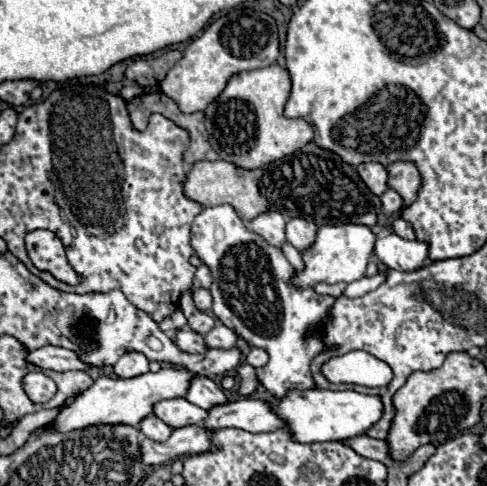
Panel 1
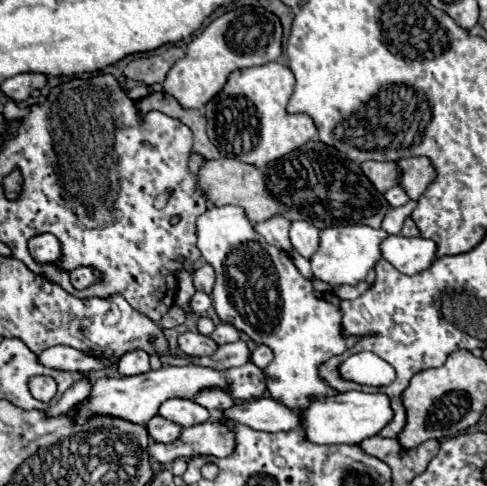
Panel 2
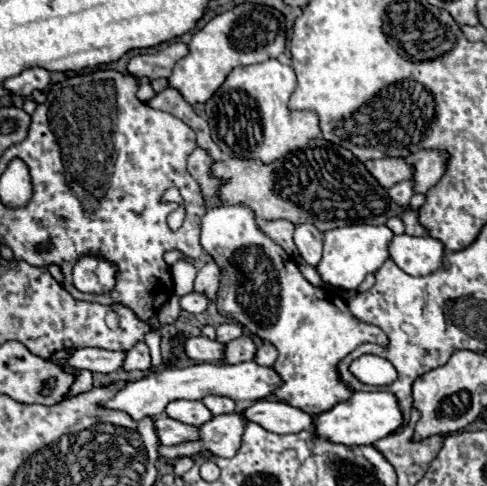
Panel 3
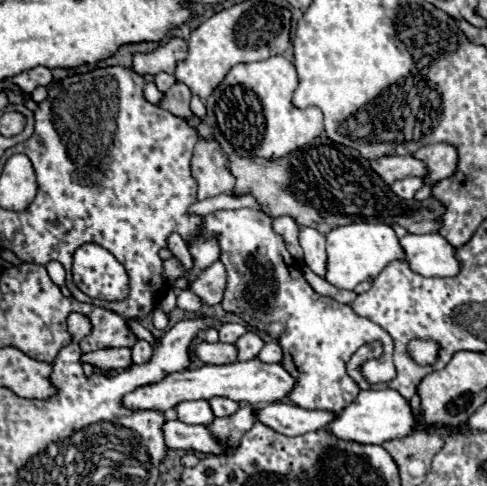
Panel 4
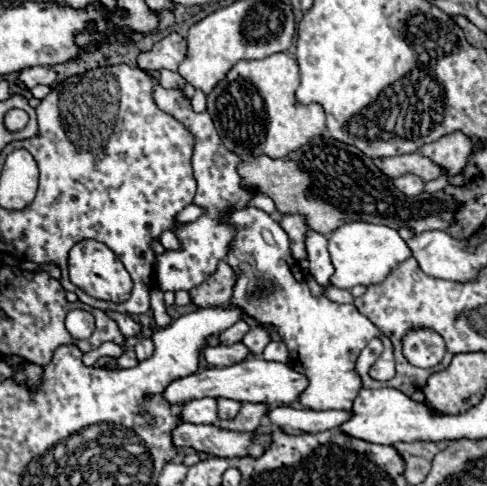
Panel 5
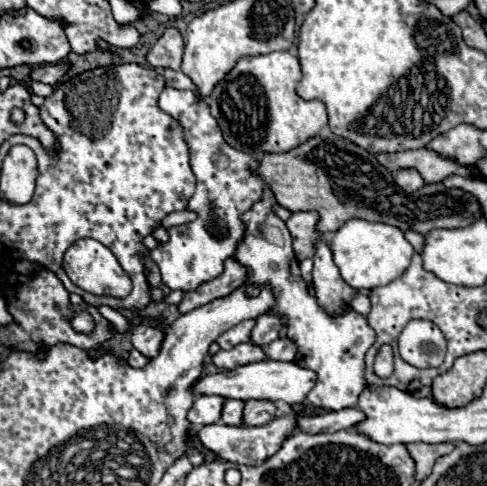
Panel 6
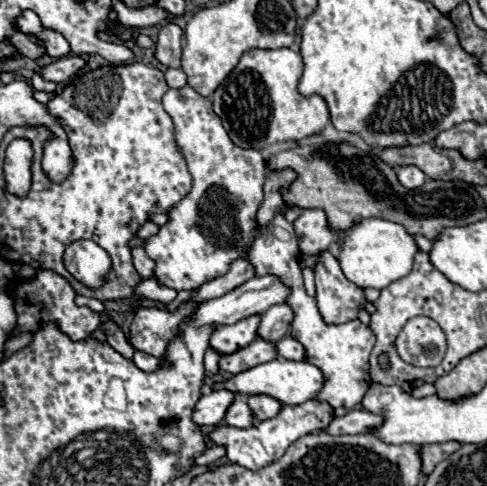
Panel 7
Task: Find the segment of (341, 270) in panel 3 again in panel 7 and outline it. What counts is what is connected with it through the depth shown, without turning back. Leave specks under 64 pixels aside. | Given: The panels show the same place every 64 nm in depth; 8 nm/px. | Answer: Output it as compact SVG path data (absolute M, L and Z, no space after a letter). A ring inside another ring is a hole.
M366 218L356 222L352 228L342 232L340 236L340 252L338 262L344 276L360 288L386 288L394 280L406 276L412 270L414 254L418 252L412 236L404 230L404 226L388 220Z

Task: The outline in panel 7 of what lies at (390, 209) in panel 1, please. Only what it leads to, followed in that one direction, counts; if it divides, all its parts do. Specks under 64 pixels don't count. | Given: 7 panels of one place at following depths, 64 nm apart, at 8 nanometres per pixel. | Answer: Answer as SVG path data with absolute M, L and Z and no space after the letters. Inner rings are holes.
M400 166L400 168L396 168L396 176L398 176L398 182L408 190L420 188L426 182L424 172L418 170L416 166Z

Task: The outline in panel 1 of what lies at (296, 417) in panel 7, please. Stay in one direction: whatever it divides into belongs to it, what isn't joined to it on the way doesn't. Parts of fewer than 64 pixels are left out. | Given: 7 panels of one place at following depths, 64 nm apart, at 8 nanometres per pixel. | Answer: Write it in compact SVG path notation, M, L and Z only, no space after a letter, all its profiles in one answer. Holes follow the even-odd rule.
M154 414L146 416L146 418L138 424L138 430L140 430L140 434L144 434L146 438L156 440L156 442L164 442L164 440L170 436L170 432L172 432L172 430L170 430L162 420L158 420Z

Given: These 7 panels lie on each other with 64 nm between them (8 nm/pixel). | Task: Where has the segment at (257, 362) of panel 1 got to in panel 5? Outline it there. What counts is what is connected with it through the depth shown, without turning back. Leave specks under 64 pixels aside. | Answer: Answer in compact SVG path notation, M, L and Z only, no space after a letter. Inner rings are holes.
M282 340L270 342L270 344L264 348L262 358L264 358L264 360L274 360L274 362L286 362L286 360L288 360L288 350L284 348L284 342L282 342Z

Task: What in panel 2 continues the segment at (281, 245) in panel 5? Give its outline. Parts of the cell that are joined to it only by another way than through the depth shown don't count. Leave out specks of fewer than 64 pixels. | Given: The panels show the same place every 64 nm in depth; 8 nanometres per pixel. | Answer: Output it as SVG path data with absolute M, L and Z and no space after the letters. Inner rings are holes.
M212 206L196 220L198 250L202 258L216 270L216 284L212 290L214 310L222 322L234 326L238 332L248 334L256 344L264 344L274 352L274 360L264 368L266 388L288 408L304 408L312 396L330 396L336 394L318 378L318 364L330 356L342 354L356 344L356 338L342 336L340 332L340 298L336 294L320 294L314 290L312 282L306 280L288 254L276 246L270 246L248 222L244 210L238 206Z

